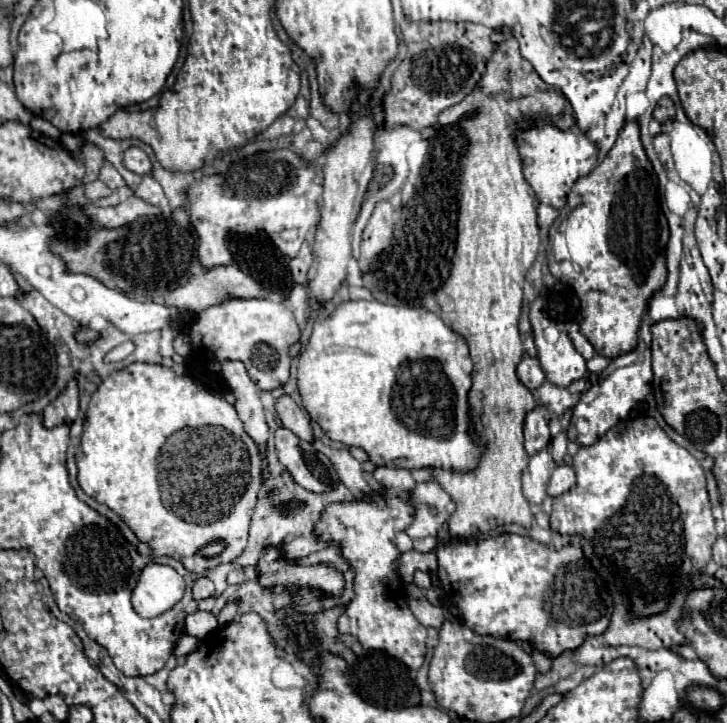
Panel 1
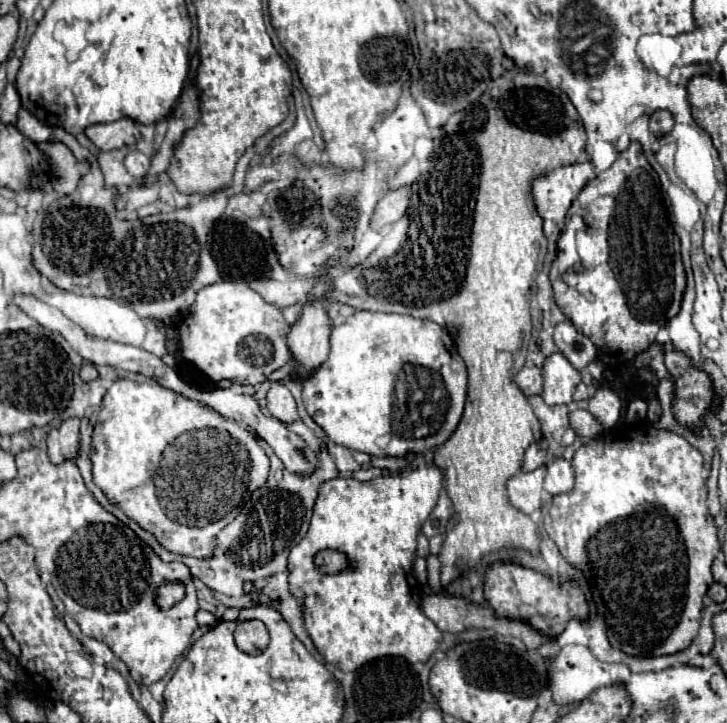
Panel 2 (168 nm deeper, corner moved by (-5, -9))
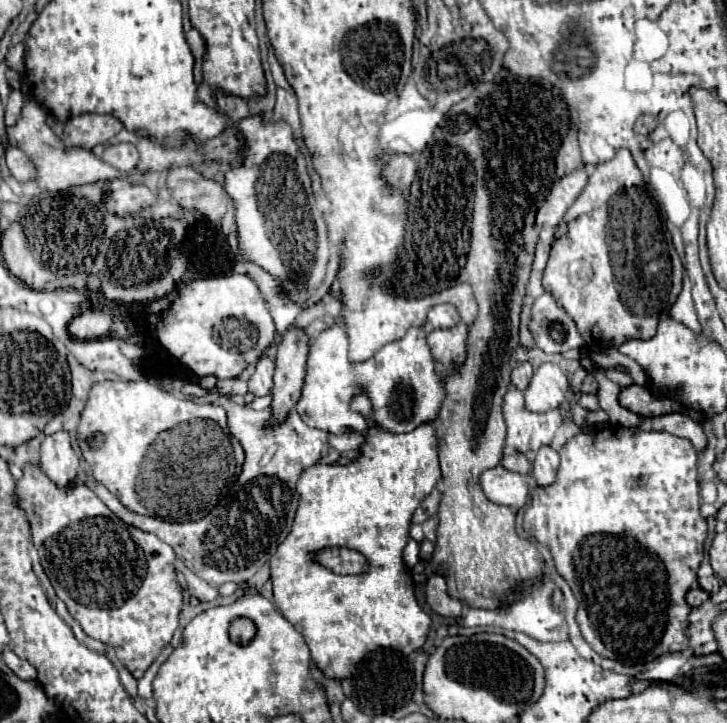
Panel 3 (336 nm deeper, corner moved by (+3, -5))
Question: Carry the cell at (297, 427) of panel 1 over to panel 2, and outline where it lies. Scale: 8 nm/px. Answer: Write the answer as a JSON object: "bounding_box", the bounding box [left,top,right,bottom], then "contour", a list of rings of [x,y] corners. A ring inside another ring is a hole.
{"bounding_box":[267,382,299,422],"contour":[[[281,382],[271,384],[271,388],[267,392],[267,408],[269,408],[271,416],[275,416],[283,422],[291,422],[291,420],[299,418],[295,400],[293,400],[291,392],[287,390],[287,386]]]}

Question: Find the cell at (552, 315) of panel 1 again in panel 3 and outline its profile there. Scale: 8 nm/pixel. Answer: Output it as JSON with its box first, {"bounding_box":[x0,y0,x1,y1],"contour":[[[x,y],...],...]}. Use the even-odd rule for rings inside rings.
{"bounding_box":[525,364,569,412],"contour":[[[541,364],[525,390],[525,406],[531,412],[547,412],[559,408],[569,388],[565,372],[557,364]]]}

